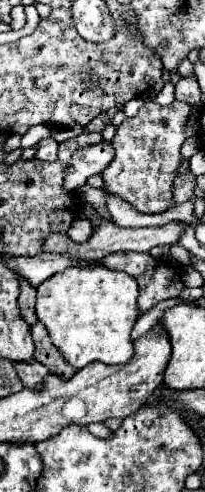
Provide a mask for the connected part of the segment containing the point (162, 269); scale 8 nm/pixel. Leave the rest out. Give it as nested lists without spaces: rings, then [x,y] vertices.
[[[113,252],[101,260],[109,270],[121,270],[133,276],[139,284],[139,310],[149,312],[157,302],[175,298],[183,292],[183,282],[177,266],[165,260],[155,260],[141,252]]]

